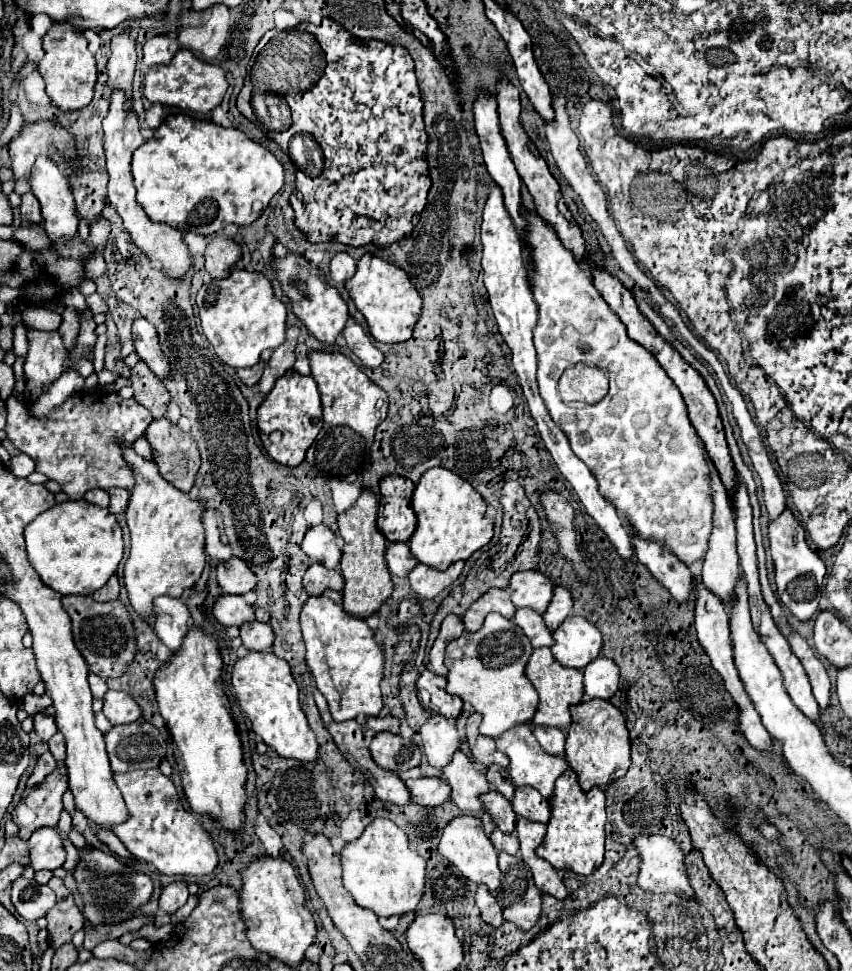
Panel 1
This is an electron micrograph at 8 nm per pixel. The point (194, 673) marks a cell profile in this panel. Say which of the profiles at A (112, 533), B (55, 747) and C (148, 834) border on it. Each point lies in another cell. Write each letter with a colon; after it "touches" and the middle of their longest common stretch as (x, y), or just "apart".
A: apart
B: apart
C: touches (192, 810)

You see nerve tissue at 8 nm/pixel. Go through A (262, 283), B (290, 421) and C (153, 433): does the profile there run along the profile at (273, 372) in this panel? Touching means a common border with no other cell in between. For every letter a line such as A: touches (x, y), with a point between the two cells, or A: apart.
A: touches (284, 338)
B: touches (286, 370)
C: apart

